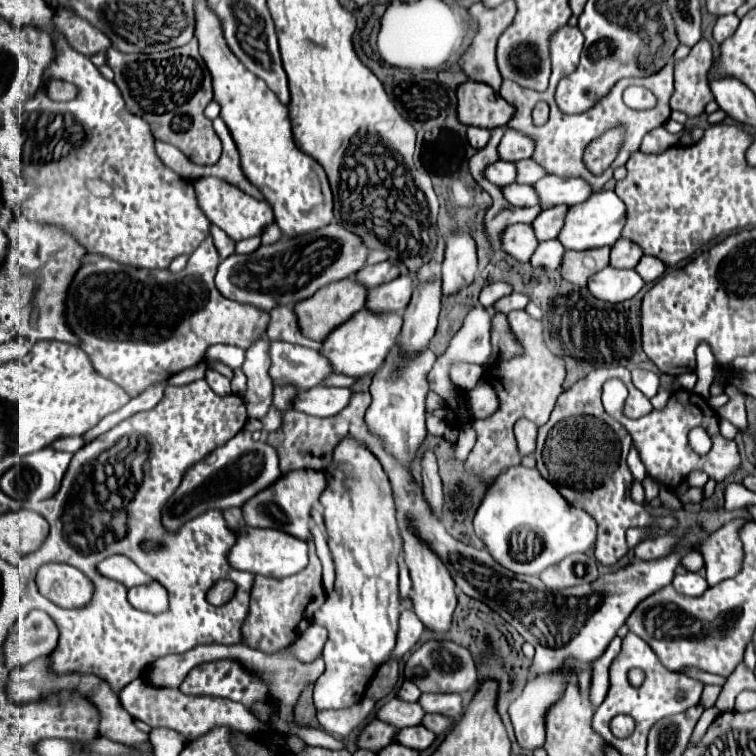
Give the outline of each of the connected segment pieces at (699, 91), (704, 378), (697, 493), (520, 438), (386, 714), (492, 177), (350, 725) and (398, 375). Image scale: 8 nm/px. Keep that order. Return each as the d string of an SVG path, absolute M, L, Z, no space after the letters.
M700 39L690 55L676 63L674 71L674 95L670 107L684 111L688 117L696 117L714 99L708 87L708 69L714 63L712 47L706 39Z
M702 343L696 349L696 369L695 372L698 381L693 392L702 395L705 399L710 397L710 385L716 381L717 373L716 360L714 355L710 353L710 347L706 343Z
M690 487L686 493L678 495L678 499L683 505L688 503L699 503L703 498L703 488L698 487Z
M520 419L520 423L514 425L514 433L516 433L516 441L518 441L518 451L520 451L522 457L534 453L536 431L538 431L538 427L534 423L530 423L528 419Z
M390 699L378 711L378 719L384 719L386 723L390 723L390 725L394 725L398 729L420 725L424 715L426 715L426 711L422 711L420 703L406 703L402 699Z
M496 161L486 169L486 179L498 183L500 187L512 185L516 181L516 165L510 161Z
M364 699L356 703L350 709L338 709L338 711L318 711L318 723L320 727L334 735L336 739L346 739L354 731L362 729L366 725L368 715L374 711L374 701Z
M398 347L390 351L386 363L378 373L374 373L372 385L370 385L370 395L372 395L372 405L366 411L366 425L370 427L370 433L376 435L382 443L382 447L392 455L406 471L412 473L412 463L420 457L420 447L426 439L426 395L428 395L428 383L426 375L432 369L434 361L438 357L426 349L418 359L410 363L402 363L398 359Z

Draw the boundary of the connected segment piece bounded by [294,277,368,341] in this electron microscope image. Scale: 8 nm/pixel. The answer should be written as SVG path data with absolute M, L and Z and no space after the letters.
M348 277L348 279L342 279L342 283L330 283L330 287L322 287L322 291L316 291L310 299L304 299L302 303L298 303L294 311L302 333L314 341L324 341L330 335L330 331L346 323L360 309L364 309L366 299L368 299L368 289L356 283L356 279Z

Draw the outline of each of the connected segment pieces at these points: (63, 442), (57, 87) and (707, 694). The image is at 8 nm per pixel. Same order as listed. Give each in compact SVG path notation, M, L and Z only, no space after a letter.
M76 435L76 437L62 437L62 439L58 439L58 441L52 443L52 447L54 447L56 451L68 451L68 453L76 453L76 451L82 449L84 445L86 445L86 441L84 441L84 437L80 437L80 435Z
M50 79L48 81L48 97L54 101L70 101L78 94L77 87L66 81L58 81L58 79Z
M706 685L704 687L704 693L702 693L702 701L700 701L700 705L704 705L704 707L712 707L714 703L716 703L716 699L718 699L718 695L720 695L720 685Z

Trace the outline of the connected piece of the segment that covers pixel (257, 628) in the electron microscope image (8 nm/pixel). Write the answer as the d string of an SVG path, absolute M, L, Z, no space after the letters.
M308 541L310 545L310 563L304 571L284 577L284 579L274 579L274 577L262 577L256 575L254 587L252 587L252 601L250 601L250 615L246 617L246 635L244 643L252 649L268 651L274 653L298 639L302 631L312 623L314 611L324 603L324 587L322 587L322 565L320 559L316 557L314 543Z

